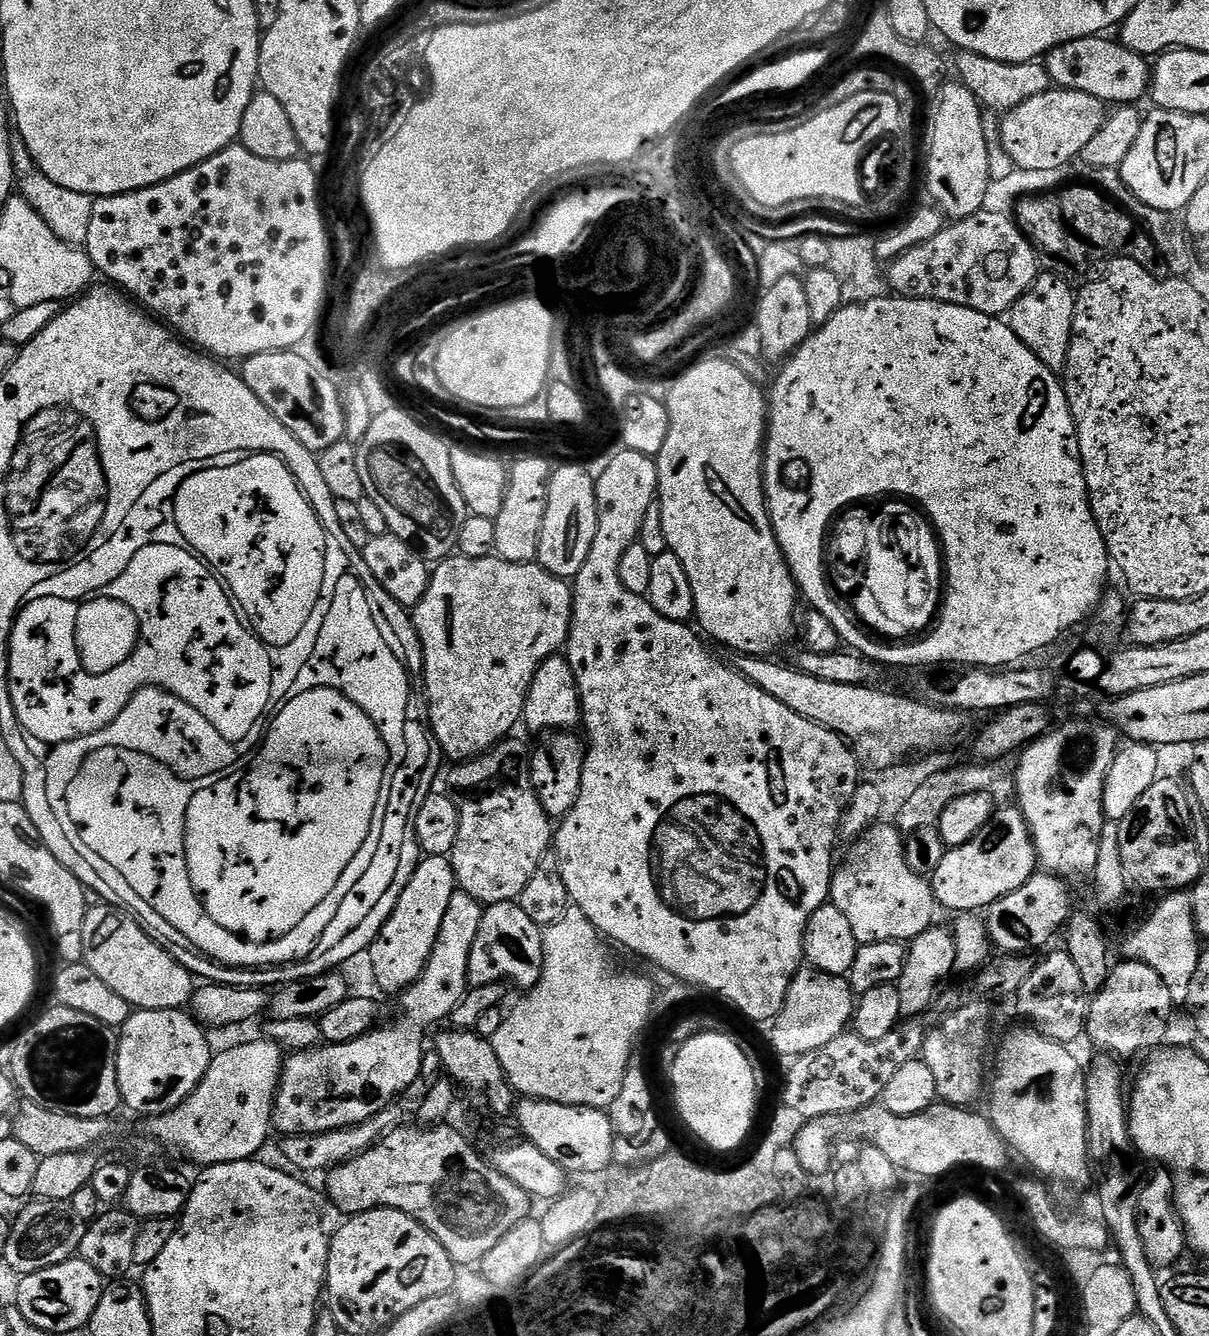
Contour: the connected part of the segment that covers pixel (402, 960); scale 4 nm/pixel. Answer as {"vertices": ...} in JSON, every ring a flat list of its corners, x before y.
{"vertices":[[424,856,416,865,410,882,402,890,390,918,378,930,376,940,368,947,366,959,372,963,372,976,384,992,403,994,426,970,426,962,438,942,442,918,450,910,450,898,458,890,451,859,447,856]]}

